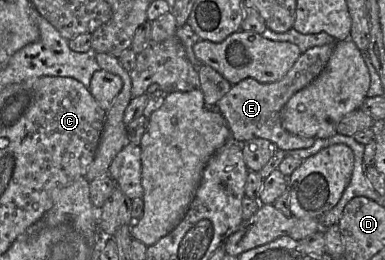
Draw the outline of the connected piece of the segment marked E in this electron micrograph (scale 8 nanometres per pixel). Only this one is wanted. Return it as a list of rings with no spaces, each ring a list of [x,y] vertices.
[[[337,41],[322,46],[316,46],[301,53],[286,75],[272,83],[260,83],[253,78],[246,78],[230,88],[230,90],[217,102],[216,109],[224,116],[231,132],[231,138],[238,143],[253,138],[263,138],[273,142],[279,150],[295,150],[311,147],[315,138],[291,134],[286,131],[281,122],[281,111],[288,100],[299,90],[309,85],[325,68],[335,48]]]

